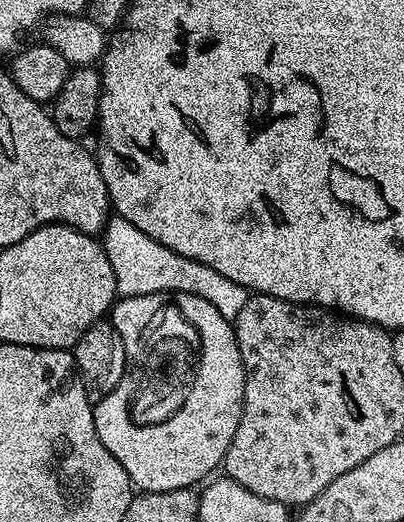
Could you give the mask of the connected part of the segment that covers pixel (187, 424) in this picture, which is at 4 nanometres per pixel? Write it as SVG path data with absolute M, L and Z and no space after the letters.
M181 292L181 298L175 298L175 302L181 302L181 310L193 318L193 326L197 326L201 338L205 338L201 374L197 374L197 386L193 386L185 410L181 410L173 422L165 422L165 426L149 426L149 430L141 430L141 426L133 426L129 414L125 414L125 406L129 406L126 382L119 383L93 408L95 432L99 432L103 448L123 464L134 487L141 492L188 490L196 487L196 482L204 483L214 473L212 470L224 463L227 448L239 428L245 403L245 369L234 323L219 316L218 310L200 296Z

